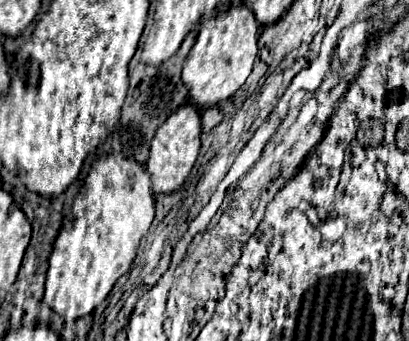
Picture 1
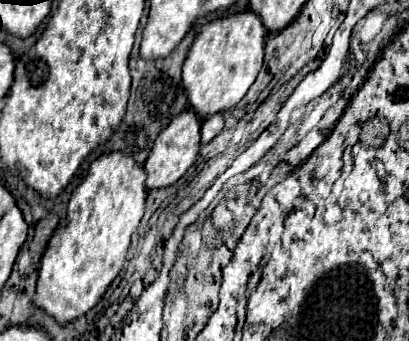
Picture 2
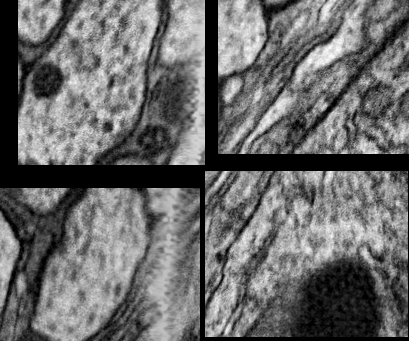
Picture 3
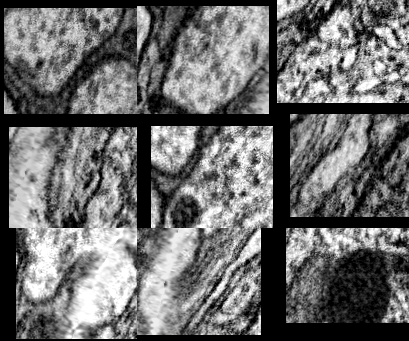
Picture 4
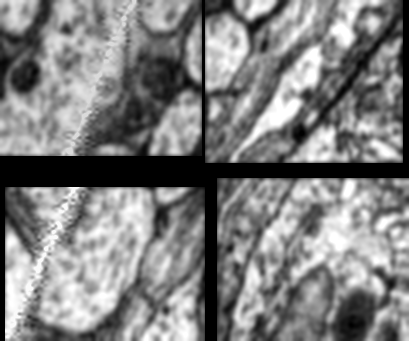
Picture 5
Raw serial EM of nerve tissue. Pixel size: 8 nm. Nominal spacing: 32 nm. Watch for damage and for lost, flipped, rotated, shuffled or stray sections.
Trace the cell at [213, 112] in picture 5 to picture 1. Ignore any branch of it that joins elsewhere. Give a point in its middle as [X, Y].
[211, 118]

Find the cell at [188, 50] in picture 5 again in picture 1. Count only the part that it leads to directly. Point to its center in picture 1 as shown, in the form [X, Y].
[220, 62]

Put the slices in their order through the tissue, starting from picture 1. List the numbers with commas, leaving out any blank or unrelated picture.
1, 2, 3, 4, 5

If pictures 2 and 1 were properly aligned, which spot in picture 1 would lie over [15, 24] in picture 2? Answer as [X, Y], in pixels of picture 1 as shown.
[7, 24]

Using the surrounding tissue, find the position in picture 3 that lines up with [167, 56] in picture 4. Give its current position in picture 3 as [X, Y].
[35, 287]

